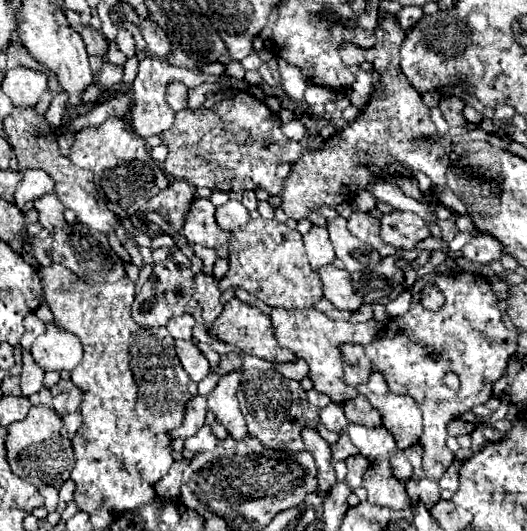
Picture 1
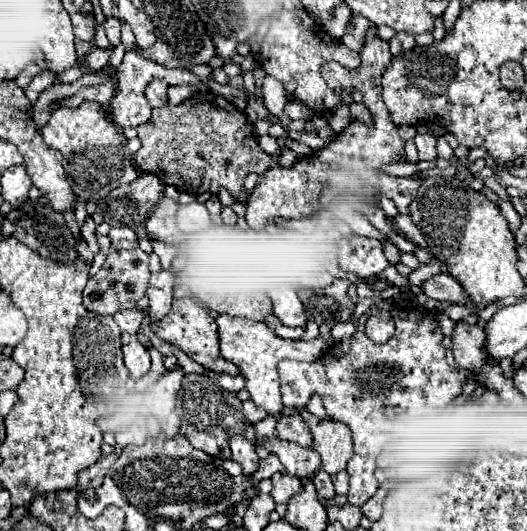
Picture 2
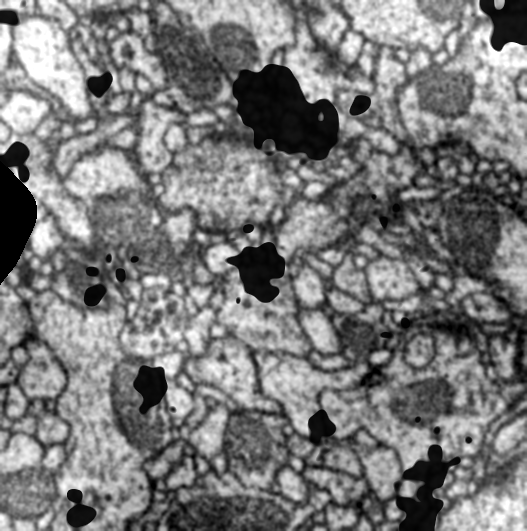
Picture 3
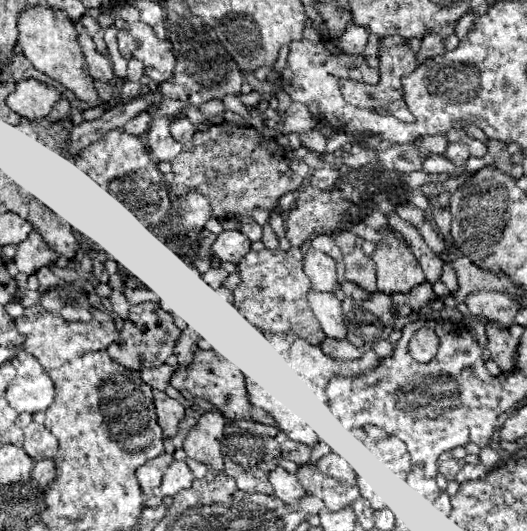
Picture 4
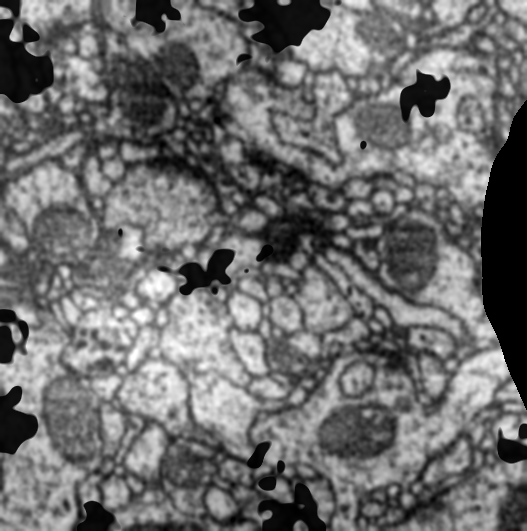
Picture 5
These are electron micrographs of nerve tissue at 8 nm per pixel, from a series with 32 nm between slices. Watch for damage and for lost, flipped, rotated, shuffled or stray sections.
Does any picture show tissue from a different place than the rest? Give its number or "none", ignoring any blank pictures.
none

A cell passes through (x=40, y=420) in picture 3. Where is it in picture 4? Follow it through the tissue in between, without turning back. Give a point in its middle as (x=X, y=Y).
(x=39, y=443)

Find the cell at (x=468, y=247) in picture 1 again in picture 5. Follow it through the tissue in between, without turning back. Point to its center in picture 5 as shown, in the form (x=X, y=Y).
(x=441, y=344)

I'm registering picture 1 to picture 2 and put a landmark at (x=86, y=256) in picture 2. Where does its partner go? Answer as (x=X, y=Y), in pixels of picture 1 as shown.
(x=130, y=268)

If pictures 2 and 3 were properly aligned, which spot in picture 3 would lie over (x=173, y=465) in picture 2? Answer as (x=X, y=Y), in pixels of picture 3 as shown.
(x=224, y=506)

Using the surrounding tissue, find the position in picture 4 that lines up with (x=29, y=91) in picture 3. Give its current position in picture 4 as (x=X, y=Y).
(x=36, y=82)

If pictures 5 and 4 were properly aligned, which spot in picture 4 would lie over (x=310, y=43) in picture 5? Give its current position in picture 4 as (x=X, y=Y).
(x=372, y=7)

